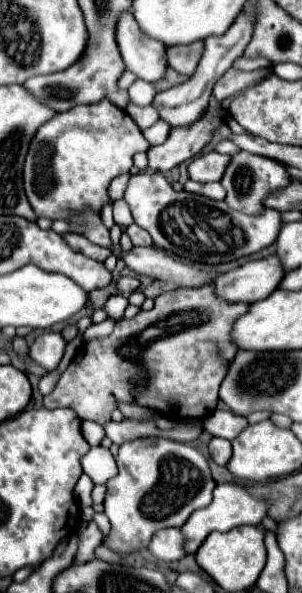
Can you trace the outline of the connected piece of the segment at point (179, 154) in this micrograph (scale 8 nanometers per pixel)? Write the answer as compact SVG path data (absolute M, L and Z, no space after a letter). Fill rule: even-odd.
M203 111L203 115L197 121L185 127L173 127L165 143L155 145L147 151L151 159L149 169L163 173L177 167L183 161L193 159L211 141L213 131L215 131L215 119L209 115L209 111Z

